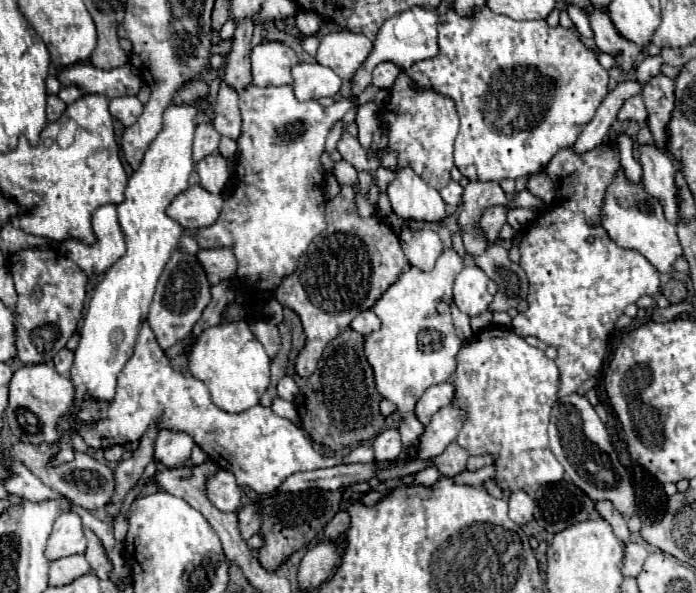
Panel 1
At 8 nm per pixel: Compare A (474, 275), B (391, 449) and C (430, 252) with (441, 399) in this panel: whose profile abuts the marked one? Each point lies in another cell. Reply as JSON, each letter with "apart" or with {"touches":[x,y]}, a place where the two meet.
{"A":"apart","B":"apart","C":"apart"}

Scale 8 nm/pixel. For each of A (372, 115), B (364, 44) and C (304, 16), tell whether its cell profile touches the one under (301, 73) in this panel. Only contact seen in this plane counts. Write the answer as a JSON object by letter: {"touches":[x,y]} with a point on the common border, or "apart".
{"A":"apart","B":{"touches":[331,69]},"C":"apart"}

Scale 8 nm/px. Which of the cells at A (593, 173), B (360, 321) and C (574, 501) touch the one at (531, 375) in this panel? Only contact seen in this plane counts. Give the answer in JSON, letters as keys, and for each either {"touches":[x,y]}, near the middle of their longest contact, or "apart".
{"A":{"touches":[558,378]},"B":"apart","C":{"touches":[548,483]}}

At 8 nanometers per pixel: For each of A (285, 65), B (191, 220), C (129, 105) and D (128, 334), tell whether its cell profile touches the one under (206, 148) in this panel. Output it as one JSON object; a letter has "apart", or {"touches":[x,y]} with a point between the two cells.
{"A":"apart","B":"apart","C":"apart","D":{"touches":[192,140]}}

